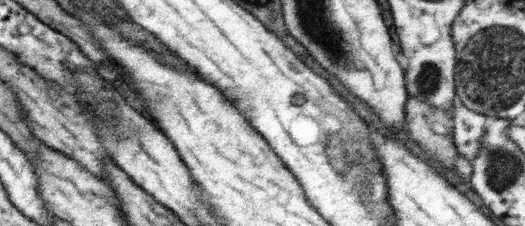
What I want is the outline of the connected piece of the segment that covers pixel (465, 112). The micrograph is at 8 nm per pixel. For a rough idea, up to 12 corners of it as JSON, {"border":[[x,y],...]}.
{"border":[[456,99],[450,116],[456,150],[471,162],[487,117]]}

